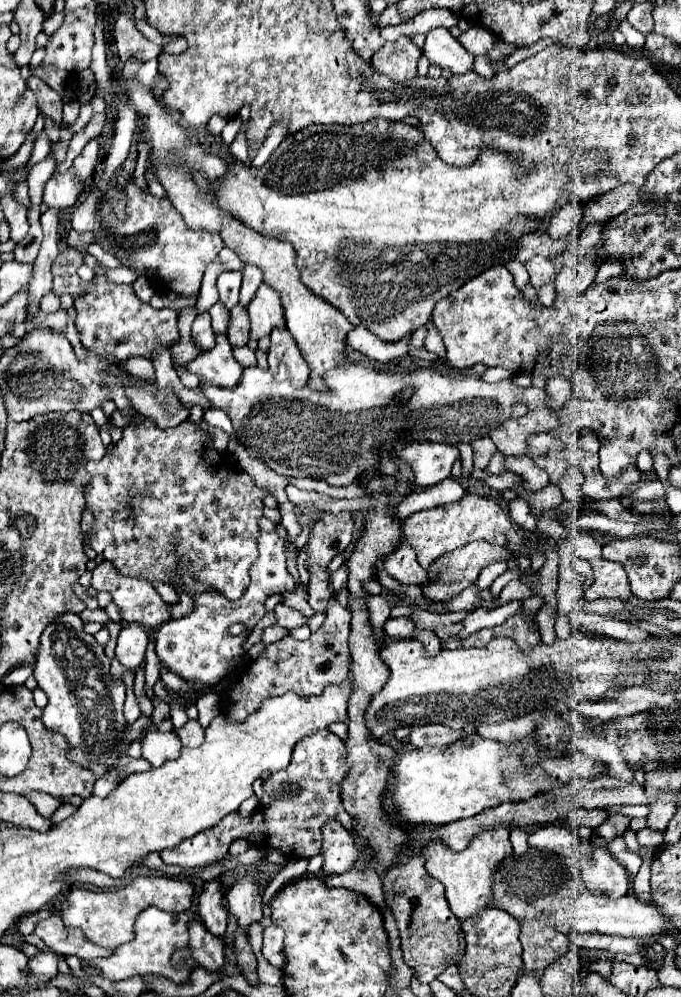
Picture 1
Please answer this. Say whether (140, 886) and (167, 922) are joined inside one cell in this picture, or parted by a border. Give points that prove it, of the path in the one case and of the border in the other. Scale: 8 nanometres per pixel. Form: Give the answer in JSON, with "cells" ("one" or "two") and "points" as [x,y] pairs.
{"cells":"two","points":[[132,941],[136,935],[134,926],[138,914],[142,913],[142,910],[152,906],[157,906],[163,911],[173,913],[190,910]]}

